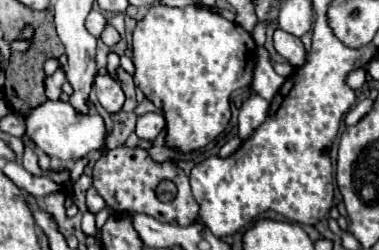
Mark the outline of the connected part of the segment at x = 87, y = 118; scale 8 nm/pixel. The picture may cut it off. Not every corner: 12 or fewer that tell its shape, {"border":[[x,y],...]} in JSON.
{"border":[[70,103],[30,109],[26,135],[62,163],[102,149],[100,115]]}

